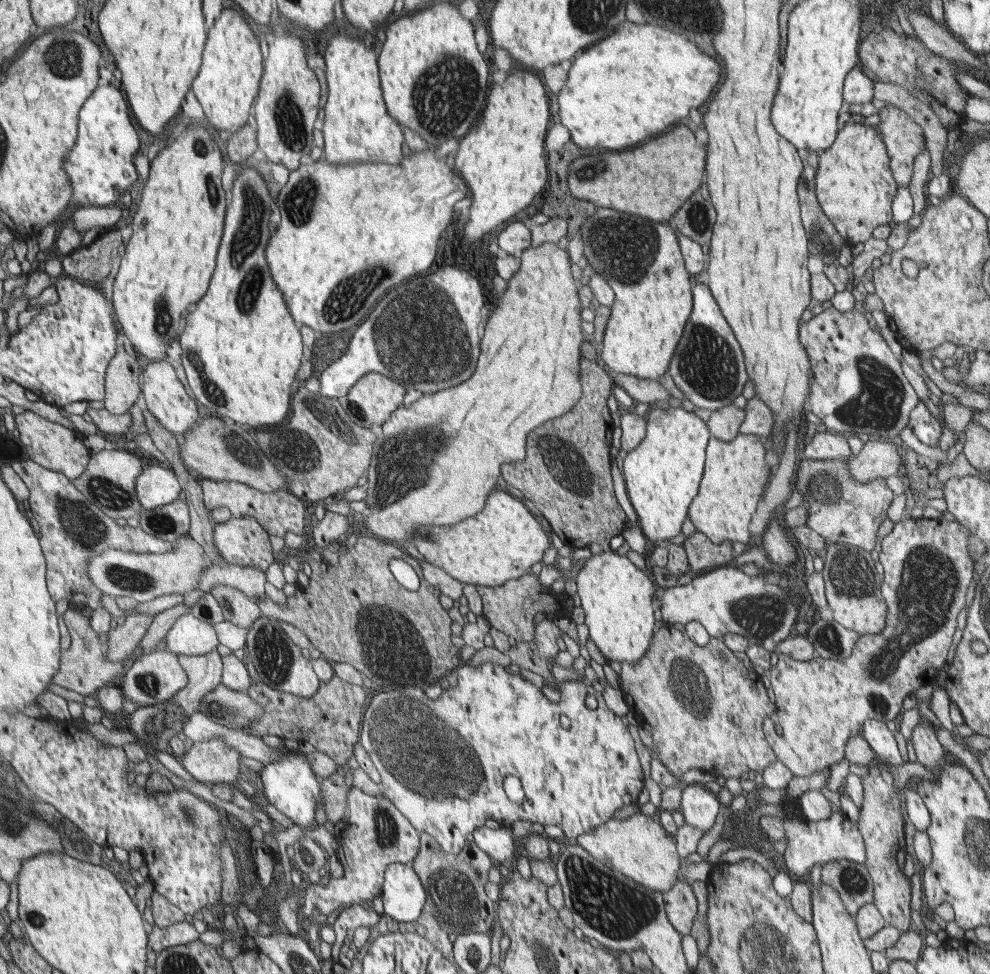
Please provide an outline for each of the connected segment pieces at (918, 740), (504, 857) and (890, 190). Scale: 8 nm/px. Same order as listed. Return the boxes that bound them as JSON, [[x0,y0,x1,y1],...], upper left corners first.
[[911,719,946,771],[473,826,516,864],[815,122,897,244]]

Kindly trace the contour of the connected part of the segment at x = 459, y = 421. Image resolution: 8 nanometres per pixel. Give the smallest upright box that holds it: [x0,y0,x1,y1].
[364,242,584,551]

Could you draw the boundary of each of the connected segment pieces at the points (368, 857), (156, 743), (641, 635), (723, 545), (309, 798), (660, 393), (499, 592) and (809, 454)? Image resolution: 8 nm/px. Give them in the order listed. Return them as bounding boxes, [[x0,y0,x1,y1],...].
[[302,786,421,919],[129,648,224,755],[573,549,654,663],[683,531,734,572],[260,751,325,829],[609,370,672,403],[477,574,571,642],[802,429,851,462]]

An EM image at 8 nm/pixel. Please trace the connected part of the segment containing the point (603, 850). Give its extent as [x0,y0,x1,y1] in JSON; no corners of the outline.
[575,813,683,891]

